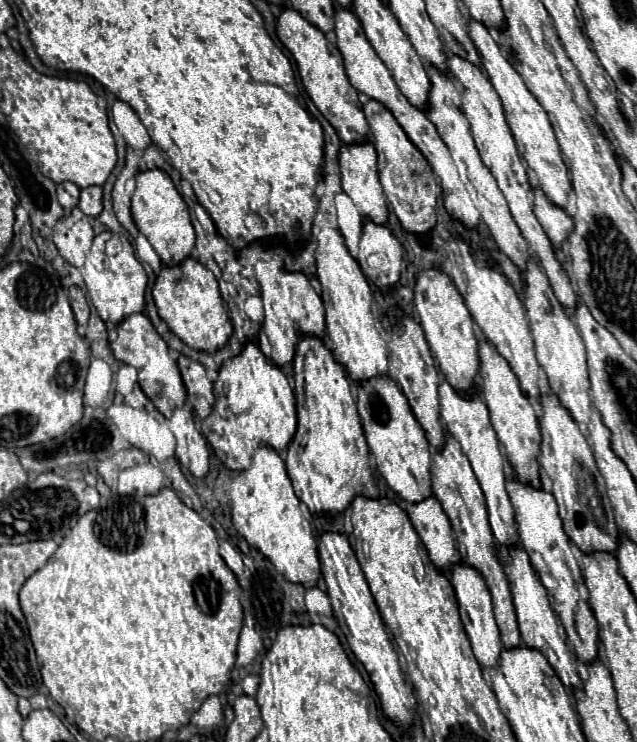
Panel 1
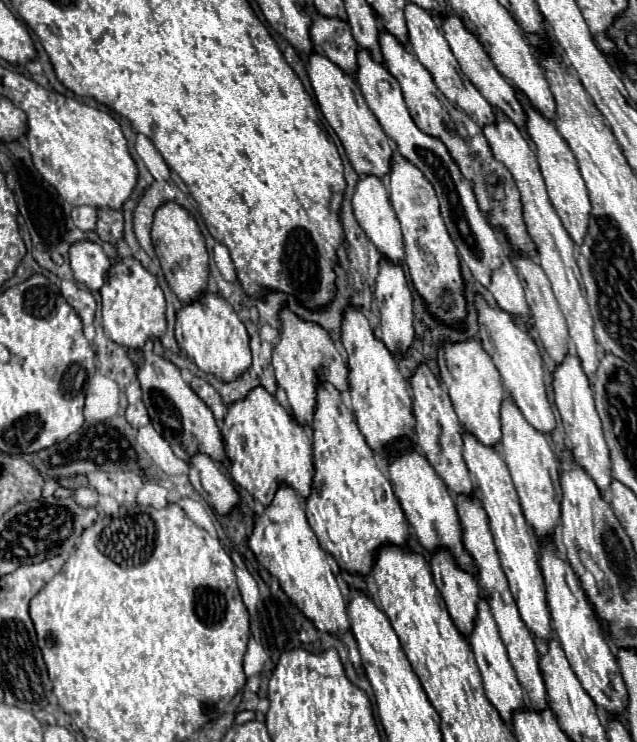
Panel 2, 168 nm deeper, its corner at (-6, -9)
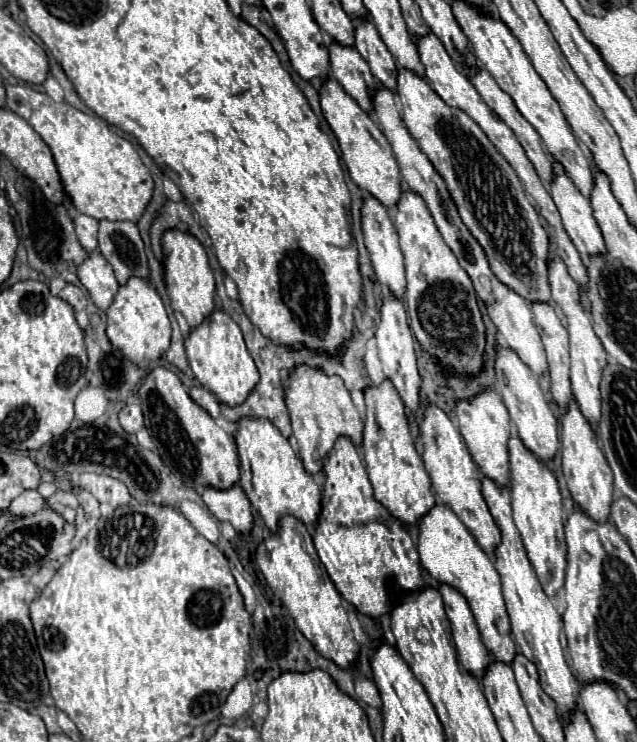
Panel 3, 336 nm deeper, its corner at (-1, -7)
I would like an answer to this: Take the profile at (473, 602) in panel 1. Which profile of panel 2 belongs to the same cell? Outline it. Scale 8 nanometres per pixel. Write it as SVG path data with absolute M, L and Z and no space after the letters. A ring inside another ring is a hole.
M484 598L478 600L478 614L476 614L476 620L474 620L474 630L468 636L468 642L472 646L476 664L480 668L480 674L482 674L482 680L484 680L484 692L486 692L488 700L496 706L500 716L506 722L510 722L512 712L524 706L522 686L520 686L520 682L516 678L516 672L514 672L514 668L512 668L512 664L508 660L506 648L502 644L502 638L500 638L500 632L498 632L498 626L496 626L496 620L494 620L494 616L490 612L490 606L488 606L488 602Z

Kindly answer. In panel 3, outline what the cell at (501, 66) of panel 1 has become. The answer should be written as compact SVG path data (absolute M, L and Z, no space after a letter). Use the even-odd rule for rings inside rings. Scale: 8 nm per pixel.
M553 162L553 172L555 180L551 182L551 196L575 248L581 252L583 258L607 254L607 246L601 228L593 218L593 208L589 200L577 192L573 182L565 176L561 164Z

